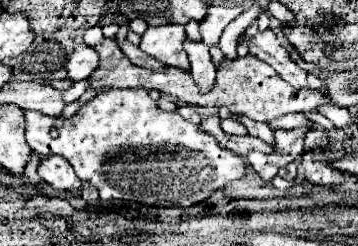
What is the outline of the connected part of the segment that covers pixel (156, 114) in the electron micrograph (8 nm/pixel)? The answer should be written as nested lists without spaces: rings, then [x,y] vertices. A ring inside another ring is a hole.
[[[108,90],[86,102],[74,116],[44,116],[42,112],[24,110],[26,140],[32,150],[46,158],[48,154],[64,156],[76,170],[80,180],[90,182],[98,188],[100,200],[124,200],[124,192],[116,184],[108,184],[104,176],[104,164],[112,160],[124,160],[124,156],[146,156],[146,148],[184,148],[184,152],[204,152],[204,156],[216,156],[216,188],[238,180],[246,170],[244,156],[218,146],[218,142],[208,136],[202,128],[186,122],[176,112],[164,112],[148,96],[148,90]]]

